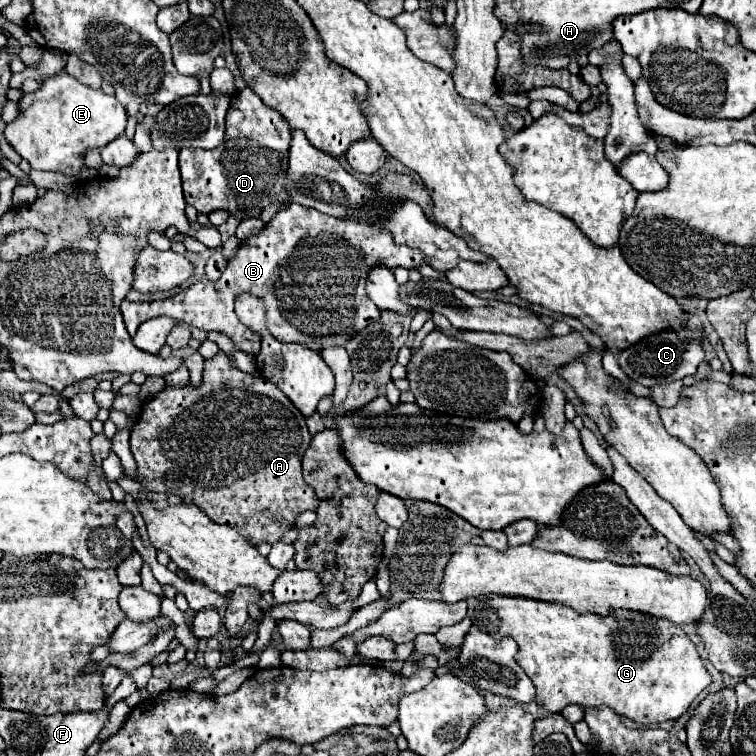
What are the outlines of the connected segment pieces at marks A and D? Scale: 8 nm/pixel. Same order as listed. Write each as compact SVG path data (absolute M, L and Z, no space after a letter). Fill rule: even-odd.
M219 352L217 356L205 360L205 368L203 368L203 380L199 386L191 386L191 384L185 384L185 386L169 386L165 390L161 390L153 400L149 400L137 420L137 424L133 426L133 434L131 434L131 452L135 456L135 462L137 462L137 468L141 472L141 476L147 480L147 488L151 492L165 492L165 494L177 494L183 498L185 504L195 504L199 506L213 522L219 522L219 524L229 524L229 526L237 526L243 534L247 534L249 542L255 546L259 542L269 542L269 544L275 544L281 540L283 532L289 530L293 524L295 524L295 516L301 514L303 510L315 510L319 500L315 496L315 490L305 486L303 482L303 476L301 476L301 458L309 446L311 438L309 438L309 432L307 432L307 424L305 424L305 418L303 414L293 406L293 402L273 384L269 382L267 378L263 376L255 376L255 374L245 374L241 370L237 370L231 360L227 358L227 354ZM275 516L283 516L283 520L279 522Z
M251 88L233 94L227 112L227 130L221 146L215 150L187 147L179 151L185 202L189 206L195 206L199 214L209 214L221 208L241 220L251 216L257 218L267 204L283 200L283 176L287 172L289 136L291 130L283 116L267 108Z

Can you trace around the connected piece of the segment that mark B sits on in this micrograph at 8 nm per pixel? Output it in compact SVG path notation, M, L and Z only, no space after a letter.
M395 172L381 176L381 180L371 188L377 194L375 202L369 202L361 206L359 212L343 218L333 218L315 208L303 208L299 204L281 208L259 234L249 236L245 244L239 244L237 254L229 260L223 276L217 282L211 282L207 276L203 276L193 286L165 300L123 300L121 314L129 334L135 336L139 324L149 318L171 316L205 332L223 332L239 350L257 356L259 336L249 332L249 328L245 328L233 312L235 296L239 292L249 292L263 298L267 308L267 326L279 342L311 344L307 348L315 352L321 352L329 346L345 346L359 330L367 328L381 316L379 308L375 308L365 294L367 274L371 268L387 266L389 270L417 270L427 264L427 258L421 250L395 244L393 234L387 232L387 212L405 200L419 204L425 216L431 220L431 196L427 188L415 182L411 176Z

